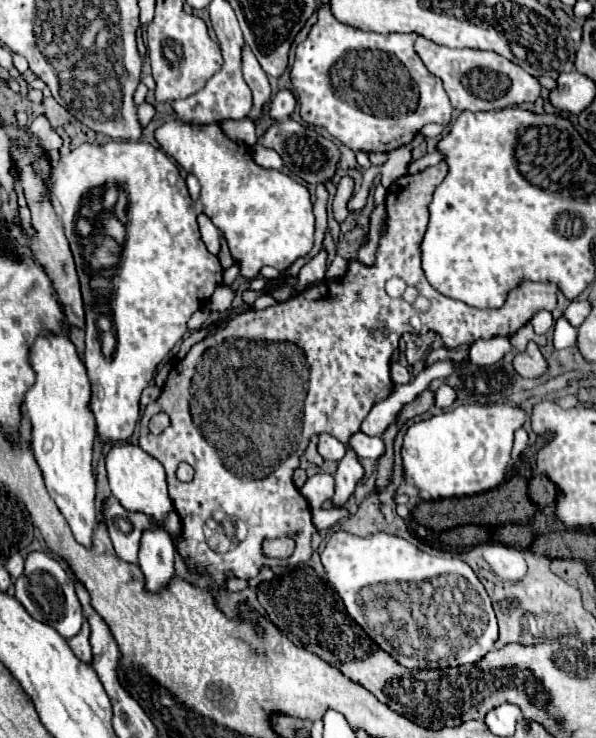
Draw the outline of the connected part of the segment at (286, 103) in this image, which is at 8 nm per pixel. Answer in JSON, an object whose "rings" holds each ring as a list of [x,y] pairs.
{"rings":[[[282,88],[270,102],[270,116],[274,120],[286,120],[294,112],[294,108],[296,108],[296,96],[290,90]]]}

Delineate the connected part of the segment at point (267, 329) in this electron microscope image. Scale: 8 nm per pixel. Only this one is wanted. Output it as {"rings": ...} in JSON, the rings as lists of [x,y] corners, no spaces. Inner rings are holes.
{"rings":[[[440,162],[416,174],[406,174],[388,188],[386,222],[372,266],[366,266],[358,260],[350,260],[344,278],[324,280],[320,284],[308,286],[306,290],[294,294],[284,302],[276,302],[264,310],[248,310],[234,316],[228,324],[220,326],[214,334],[192,346],[186,358],[176,364],[178,368],[174,366],[170,370],[160,398],[146,406],[140,418],[140,446],[158,462],[162,462],[166,470],[168,494],[184,526],[184,536],[178,548],[192,570],[208,572],[218,584],[224,584],[226,574],[236,574],[248,580],[256,576],[262,566],[287,566],[289,563],[289,567],[294,568],[310,560],[310,540],[316,532],[316,526],[312,524],[310,504],[294,486],[292,474],[300,466],[300,456],[308,448],[312,436],[328,432],[342,444],[348,444],[350,436],[360,428],[360,422],[366,418],[372,406],[390,396],[394,388],[394,382],[390,378],[390,358],[392,352],[398,348],[398,342],[404,332],[436,332],[444,340],[446,348],[460,348],[470,346],[482,338],[512,336],[538,310],[556,308],[558,286],[552,282],[544,284],[522,280],[508,292],[504,304],[496,310],[480,310],[464,302],[446,298],[426,282],[426,276],[420,268],[420,242],[422,234],[426,232],[430,198],[434,194],[434,188],[446,178],[446,174],[448,164]],[[392,276],[400,276],[408,286],[414,286],[422,296],[432,302],[432,308],[428,312],[418,312],[404,298],[390,298],[384,290],[384,284]],[[412,318],[418,318],[418,330],[412,326]],[[158,412],[166,412],[172,424],[160,436],[154,436],[148,432],[148,420]],[[180,460],[194,466],[196,474],[192,482],[184,484],[174,476]],[[216,510],[234,514],[242,520],[248,518],[246,540],[242,540],[236,550],[228,550],[226,554],[212,552],[202,532],[204,522]],[[280,536],[292,536],[296,540],[293,554],[289,559],[282,560],[264,556],[262,542]]]}

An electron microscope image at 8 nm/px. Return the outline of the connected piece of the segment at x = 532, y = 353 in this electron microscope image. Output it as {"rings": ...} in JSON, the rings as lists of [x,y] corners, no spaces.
{"rings":[[[534,342],[528,344],[526,352],[516,354],[512,364],[514,364],[516,372],[524,378],[536,378],[536,376],[542,376],[546,372],[546,360]]]}

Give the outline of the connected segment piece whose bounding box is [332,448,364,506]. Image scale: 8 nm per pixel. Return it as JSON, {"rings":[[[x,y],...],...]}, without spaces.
{"rings":[[[348,448],[346,456],[338,462],[338,470],[336,470],[334,478],[336,478],[336,492],[334,492],[332,500],[336,506],[344,506],[346,500],[350,498],[350,494],[354,492],[356,484],[364,478],[364,468],[358,462],[358,454],[352,448]]]}

